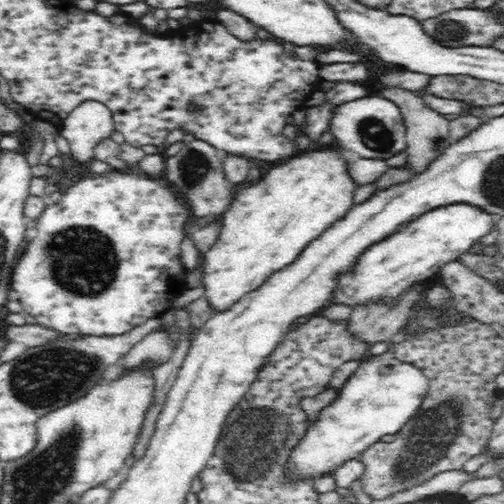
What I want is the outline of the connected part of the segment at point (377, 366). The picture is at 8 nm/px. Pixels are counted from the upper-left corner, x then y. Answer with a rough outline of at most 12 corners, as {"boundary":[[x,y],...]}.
{"boundary":[[362,360],[309,422],[291,474],[315,479],[402,430],[428,377]]}

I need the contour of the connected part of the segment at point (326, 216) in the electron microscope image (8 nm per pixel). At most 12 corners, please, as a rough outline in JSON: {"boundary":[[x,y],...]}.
{"boundary":[[337,147],[238,192],[201,254],[229,310],[354,206]]}

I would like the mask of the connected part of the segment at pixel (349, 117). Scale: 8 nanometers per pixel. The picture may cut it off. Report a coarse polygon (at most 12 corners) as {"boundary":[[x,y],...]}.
{"boundary":[[386,98],[332,106],[339,146],[387,161],[407,147],[400,108]]}

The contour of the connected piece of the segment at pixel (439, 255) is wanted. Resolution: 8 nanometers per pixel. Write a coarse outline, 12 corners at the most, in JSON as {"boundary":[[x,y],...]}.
{"boundary":[[466,202],[421,214],[361,254],[334,303],[400,296],[490,234]]}

